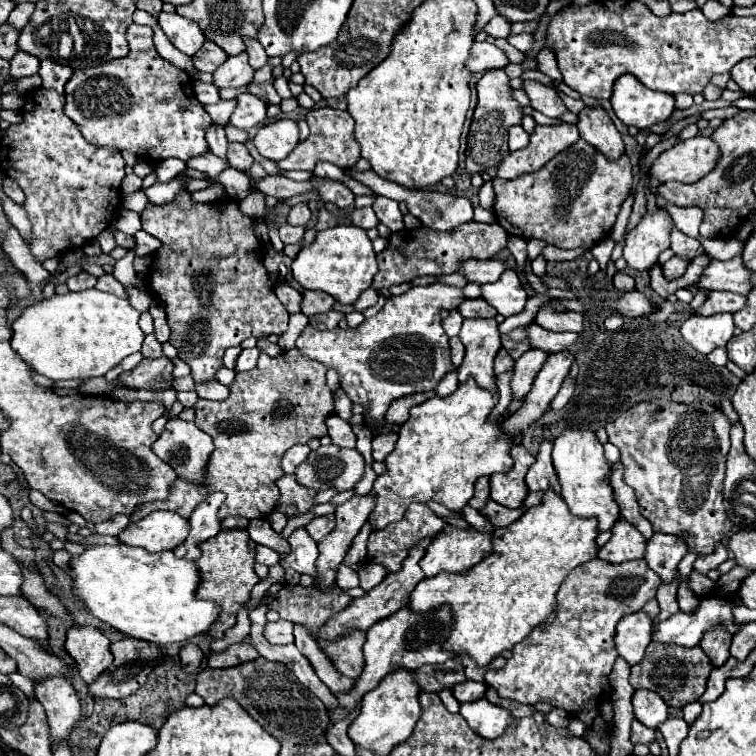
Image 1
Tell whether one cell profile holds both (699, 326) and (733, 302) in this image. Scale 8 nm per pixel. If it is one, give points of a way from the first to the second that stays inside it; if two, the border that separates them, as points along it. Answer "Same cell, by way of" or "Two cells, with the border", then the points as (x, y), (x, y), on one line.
Two cells, with the border (696, 314), (700, 316), (715, 316), (717, 313), (733, 314)

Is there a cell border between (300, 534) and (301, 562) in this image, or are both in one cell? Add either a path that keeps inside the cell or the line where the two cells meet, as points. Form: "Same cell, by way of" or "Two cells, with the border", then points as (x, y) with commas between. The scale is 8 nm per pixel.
Same cell, by way of (309, 549)

